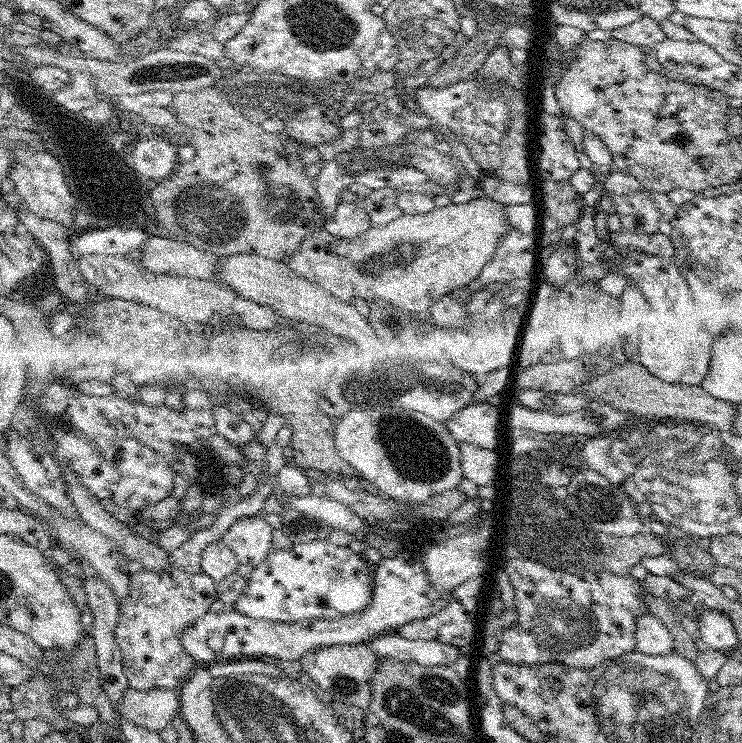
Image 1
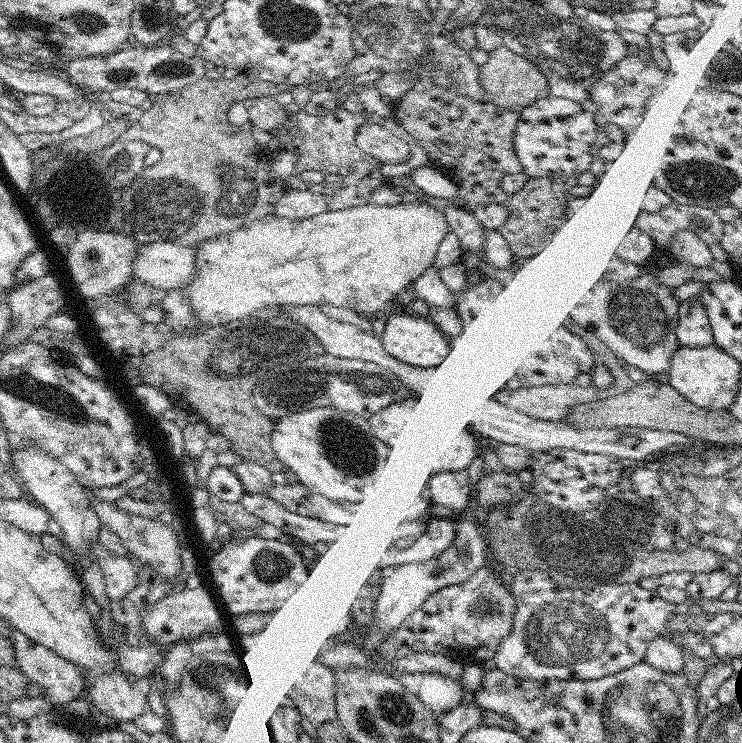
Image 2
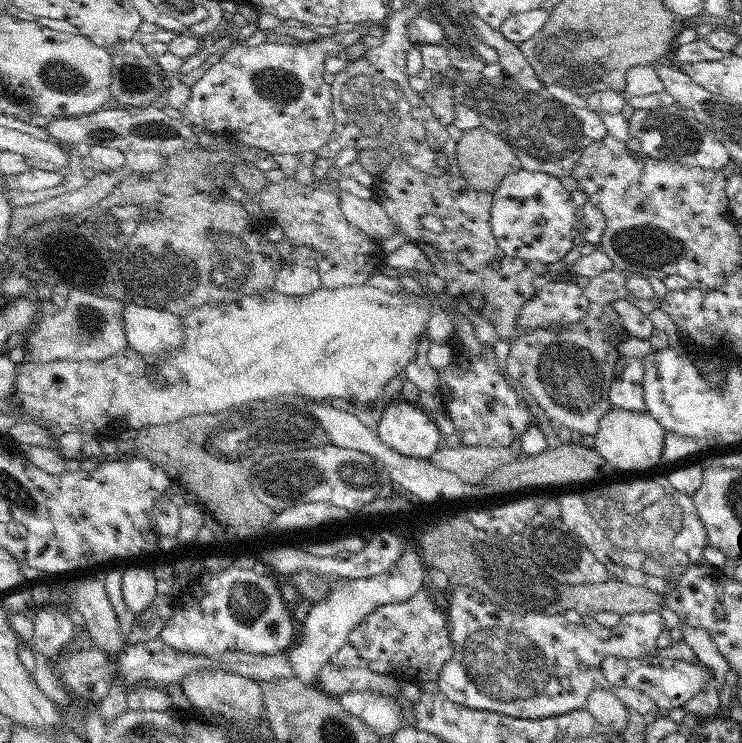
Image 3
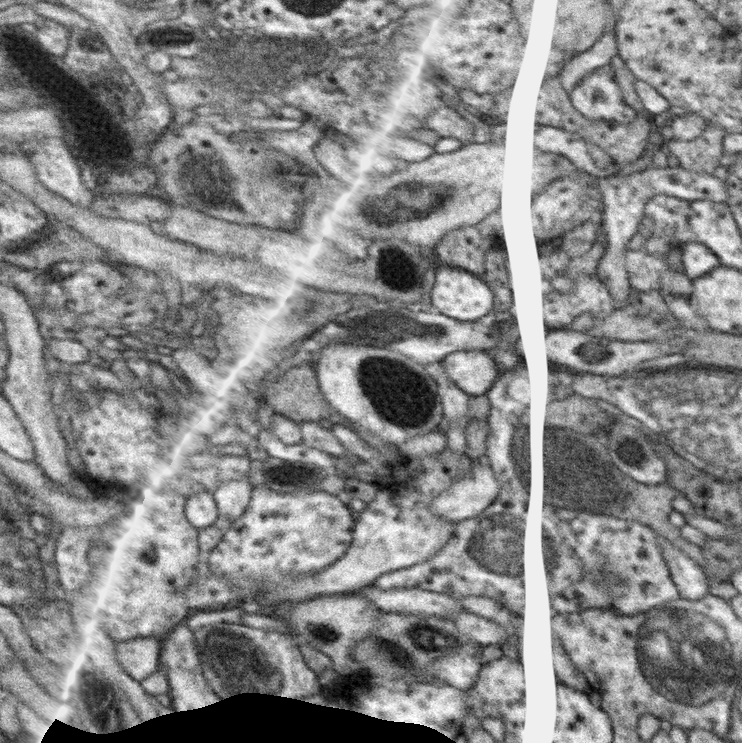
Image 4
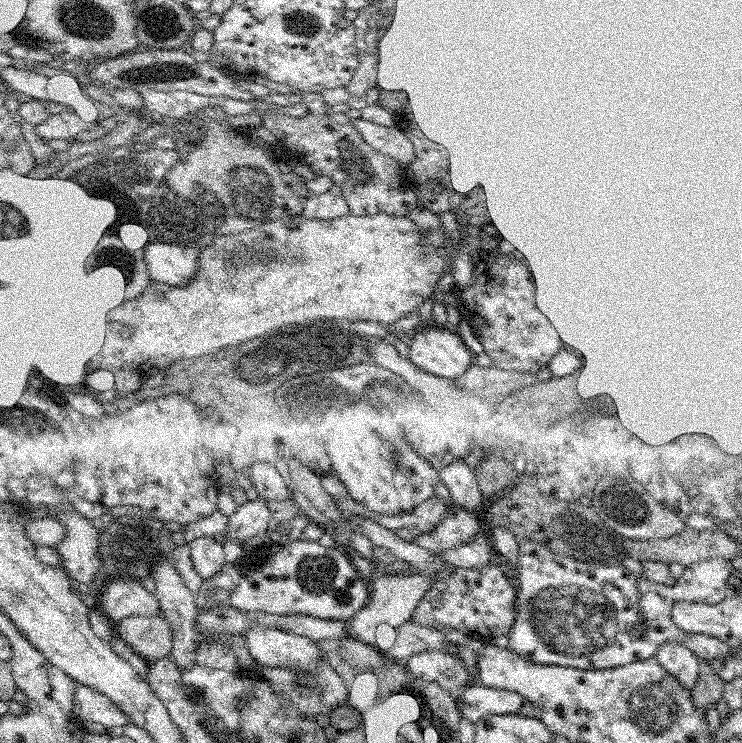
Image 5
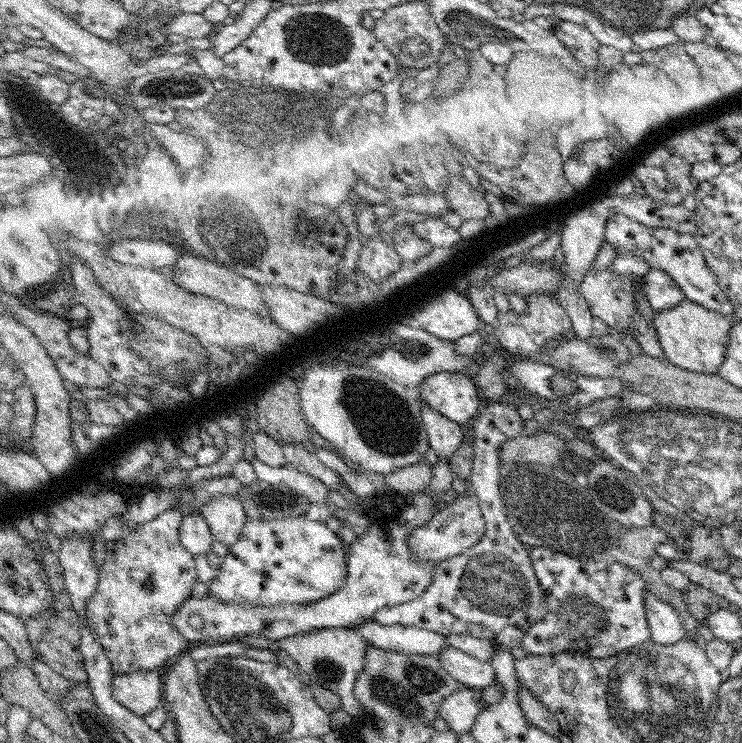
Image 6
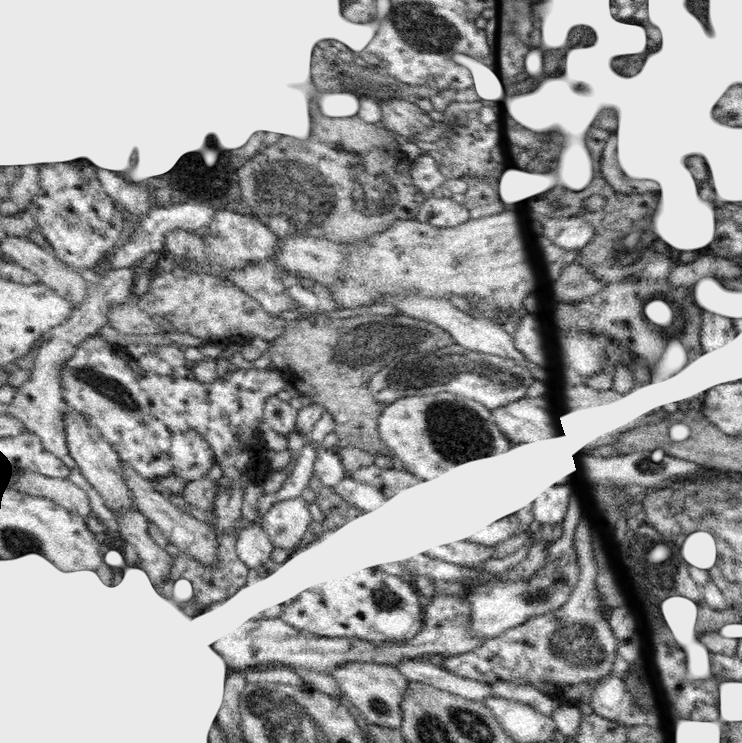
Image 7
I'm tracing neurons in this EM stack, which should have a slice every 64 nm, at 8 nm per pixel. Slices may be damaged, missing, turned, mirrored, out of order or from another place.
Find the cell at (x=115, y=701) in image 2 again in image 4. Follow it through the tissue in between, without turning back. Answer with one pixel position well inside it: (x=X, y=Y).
(x=141, y=657)

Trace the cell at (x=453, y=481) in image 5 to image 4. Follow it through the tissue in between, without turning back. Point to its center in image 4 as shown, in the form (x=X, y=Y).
(x=457, y=402)

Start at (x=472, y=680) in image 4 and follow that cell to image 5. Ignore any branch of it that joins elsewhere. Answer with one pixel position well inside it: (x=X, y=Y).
(x=478, y=701)

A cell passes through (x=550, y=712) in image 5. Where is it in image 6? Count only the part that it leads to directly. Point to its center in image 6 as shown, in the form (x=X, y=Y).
(x=649, y=705)

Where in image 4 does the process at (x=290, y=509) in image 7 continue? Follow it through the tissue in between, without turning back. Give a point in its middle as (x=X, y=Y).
(x=233, y=498)

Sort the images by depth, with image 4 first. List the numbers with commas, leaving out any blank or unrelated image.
4, 6, 1, 7, 2, 3, 5

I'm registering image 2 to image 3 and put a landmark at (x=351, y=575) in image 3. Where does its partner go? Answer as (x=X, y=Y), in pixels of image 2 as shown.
(x=408, y=563)

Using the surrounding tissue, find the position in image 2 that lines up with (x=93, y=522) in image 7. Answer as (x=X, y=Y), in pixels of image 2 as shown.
(x=51, y=541)

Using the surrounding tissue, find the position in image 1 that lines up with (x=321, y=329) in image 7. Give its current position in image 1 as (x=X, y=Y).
(x=247, y=345)

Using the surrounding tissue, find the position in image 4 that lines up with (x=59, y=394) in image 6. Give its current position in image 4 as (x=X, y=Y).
(x=34, y=339)

